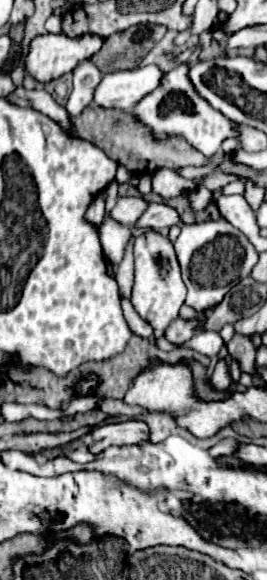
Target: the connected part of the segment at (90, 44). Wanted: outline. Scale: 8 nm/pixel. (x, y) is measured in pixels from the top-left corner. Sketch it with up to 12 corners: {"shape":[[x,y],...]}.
{"shape":[[44,34],[30,42],[26,74],[50,82],[102,48],[100,36]]}

